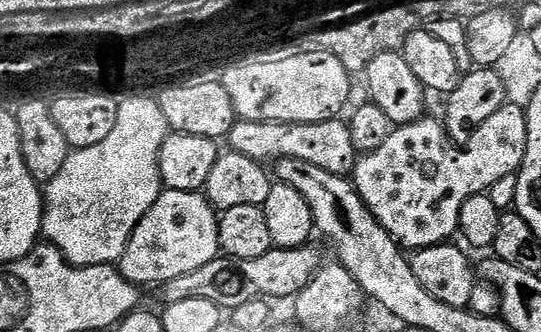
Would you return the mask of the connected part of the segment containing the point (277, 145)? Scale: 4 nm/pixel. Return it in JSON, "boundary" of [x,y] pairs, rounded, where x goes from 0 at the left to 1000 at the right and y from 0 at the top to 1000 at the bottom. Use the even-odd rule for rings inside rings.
{"boundary":[[[634,355],[569,373],[460,367],[436,358],[416,422],[418,431],[427,431],[421,434],[425,455],[453,464],[453,476],[468,476],[481,488],[553,476],[556,488],[571,488],[579,500],[593,500],[593,512],[608,512],[608,524],[638,533],[647,533],[656,512],[660,461],[652,440],[652,413],[645,404],[641,361]]]}

